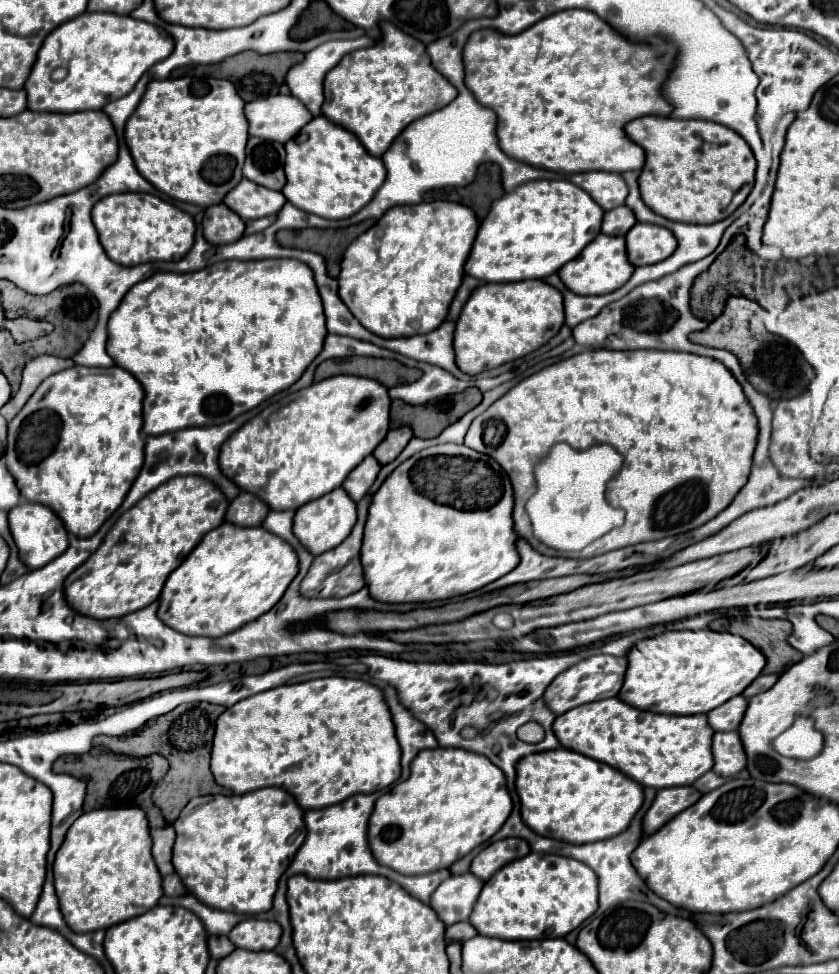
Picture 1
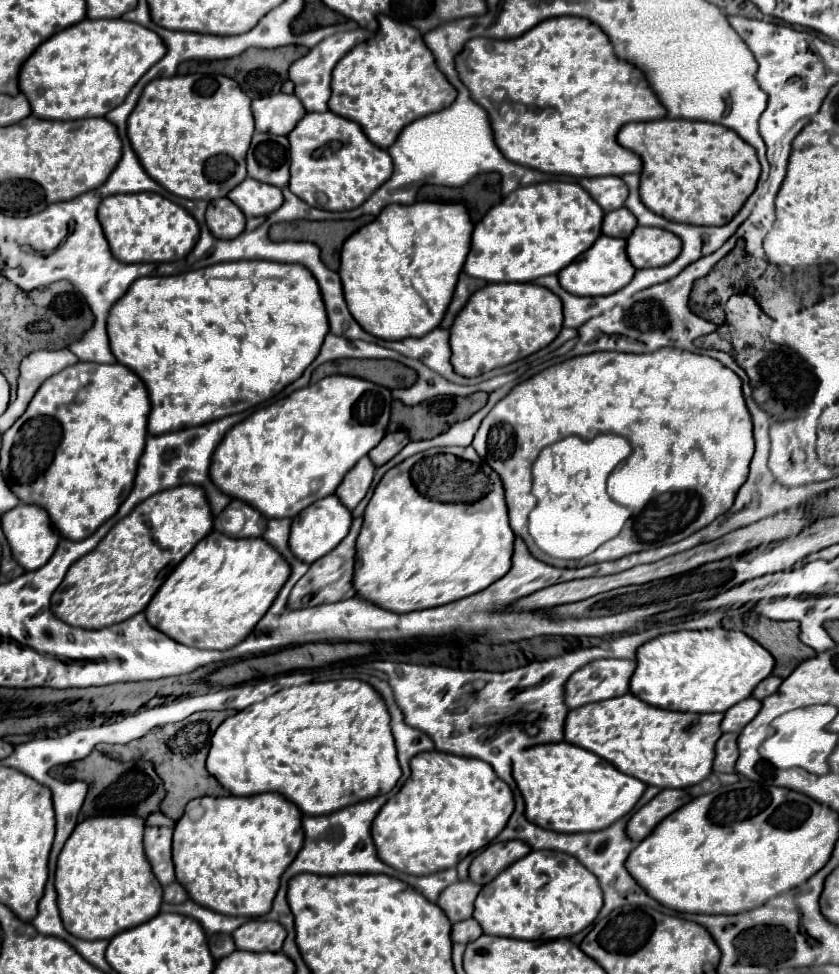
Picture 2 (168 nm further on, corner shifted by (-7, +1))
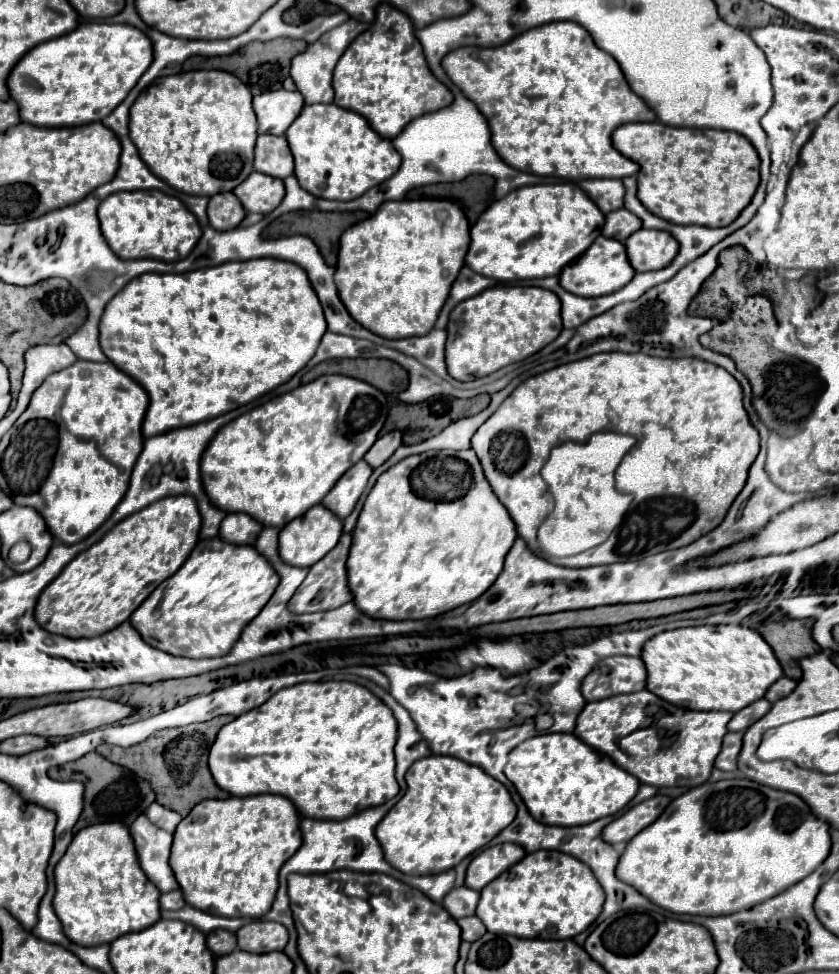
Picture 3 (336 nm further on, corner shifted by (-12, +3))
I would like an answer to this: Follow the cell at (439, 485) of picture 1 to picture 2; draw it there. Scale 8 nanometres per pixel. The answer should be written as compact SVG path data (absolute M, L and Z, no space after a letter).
M473 446L433 448L391 468L375 488L357 538L353 584L359 596L397 614L443 606L481 592L503 578L511 568L513 540L505 488L497 472Z

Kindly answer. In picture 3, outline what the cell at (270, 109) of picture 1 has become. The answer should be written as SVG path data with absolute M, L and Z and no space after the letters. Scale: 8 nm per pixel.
M284 88L274 92L262 92L254 96L254 112L258 116L260 134L282 136L288 126L304 108L304 98L298 90L288 92Z

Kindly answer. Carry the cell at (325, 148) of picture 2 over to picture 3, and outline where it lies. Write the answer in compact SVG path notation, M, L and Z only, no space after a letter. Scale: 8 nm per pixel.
M336 104L304 106L300 118L296 118L296 122L292 122L292 126L286 130L286 140L294 156L294 176L298 178L300 186L304 186L304 190L318 198L354 200L368 188L390 178L400 166L400 154L390 140L380 138L380 134L376 134L360 114L344 110Z

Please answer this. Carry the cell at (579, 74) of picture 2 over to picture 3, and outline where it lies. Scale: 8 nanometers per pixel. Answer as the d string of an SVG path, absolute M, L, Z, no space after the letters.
M544 24L496 48L464 46L444 56L442 68L484 114L492 132L492 146L508 166L570 182L584 178L626 178L638 172L636 162L614 150L610 136L618 126L628 122L654 122L656 114L630 90L618 62L594 44L592 36L580 24Z

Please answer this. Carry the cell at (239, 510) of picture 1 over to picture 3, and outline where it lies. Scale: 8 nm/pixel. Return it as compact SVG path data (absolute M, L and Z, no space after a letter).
M228 514L220 524L218 536L224 542L234 542L238 546L252 546L260 532L262 526L254 522L254 518L248 518L248 514Z

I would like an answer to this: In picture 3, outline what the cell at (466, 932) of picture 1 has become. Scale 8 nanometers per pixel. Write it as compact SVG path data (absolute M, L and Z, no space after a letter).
M476 916L460 918L460 920L458 920L458 926L460 926L460 930L462 930L462 940L466 940L466 942L476 942L478 938L482 938L482 936L486 934L484 924L482 924L480 918L476 918Z

